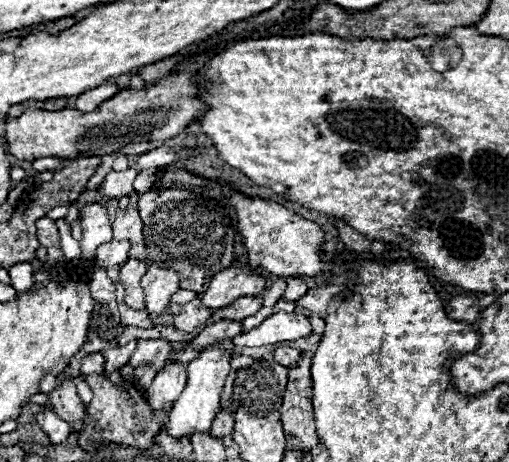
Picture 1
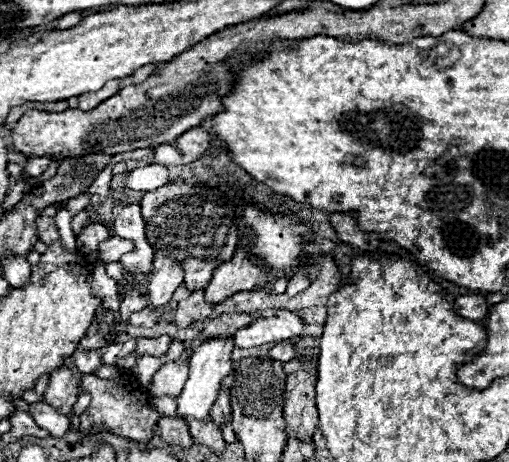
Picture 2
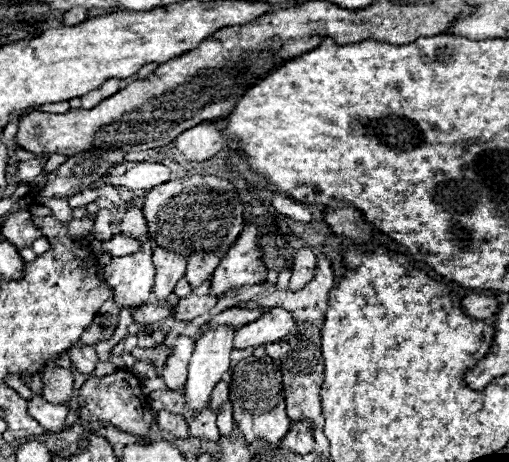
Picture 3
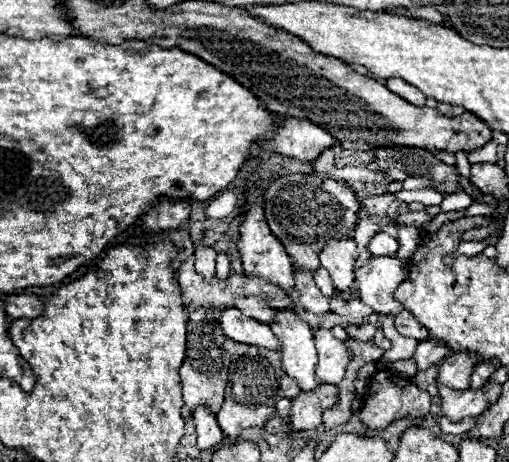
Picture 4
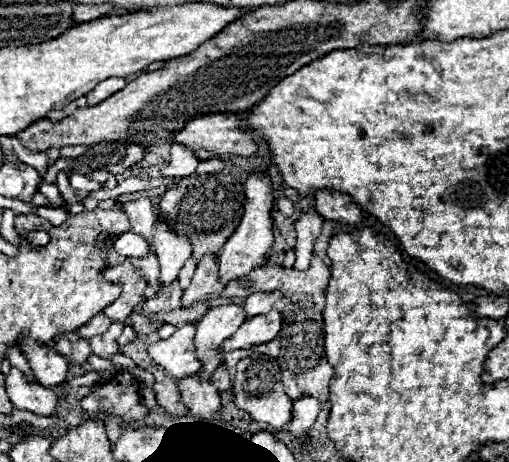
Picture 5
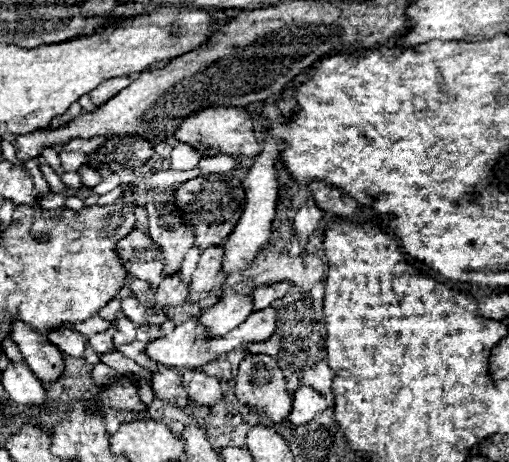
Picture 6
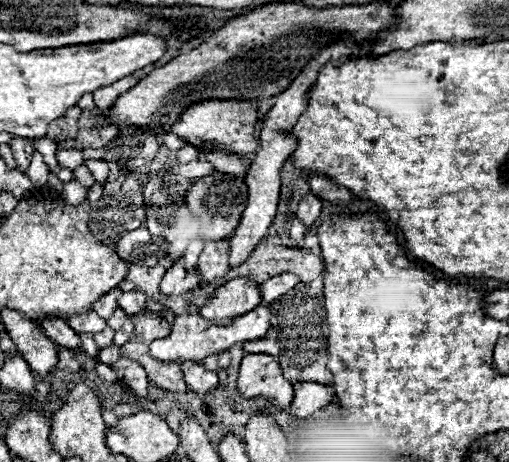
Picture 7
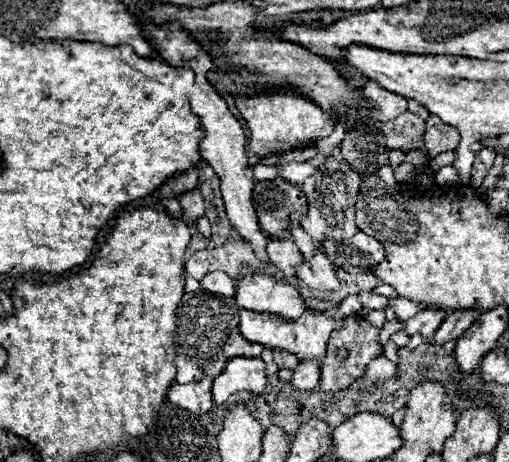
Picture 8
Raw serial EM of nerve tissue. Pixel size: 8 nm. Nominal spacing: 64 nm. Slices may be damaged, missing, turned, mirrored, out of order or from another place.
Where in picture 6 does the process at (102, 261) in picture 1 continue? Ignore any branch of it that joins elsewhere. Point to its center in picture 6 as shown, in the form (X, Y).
(137, 246)

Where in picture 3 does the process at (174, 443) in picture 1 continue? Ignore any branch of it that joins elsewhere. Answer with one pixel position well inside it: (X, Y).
(176, 426)

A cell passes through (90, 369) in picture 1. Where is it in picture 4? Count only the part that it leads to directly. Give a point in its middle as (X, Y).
(427, 353)

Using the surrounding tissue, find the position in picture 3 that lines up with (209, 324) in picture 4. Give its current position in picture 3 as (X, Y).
(299, 324)

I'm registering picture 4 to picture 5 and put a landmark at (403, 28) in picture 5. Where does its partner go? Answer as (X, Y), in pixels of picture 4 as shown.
(105, 28)

